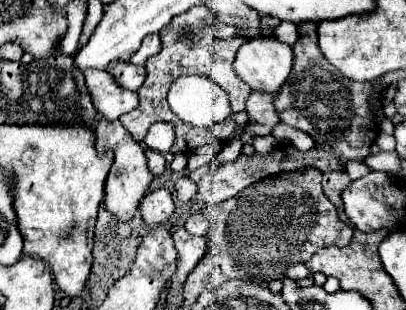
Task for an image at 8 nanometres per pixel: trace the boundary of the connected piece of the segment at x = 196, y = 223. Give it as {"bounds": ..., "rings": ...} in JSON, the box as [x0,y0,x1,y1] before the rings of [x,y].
{"bounds":[186,212,210,236],"rings":[[[194,212],[188,220],[186,220],[186,230],[188,234],[196,234],[196,236],[210,236],[210,222],[204,218],[202,212]]]}

